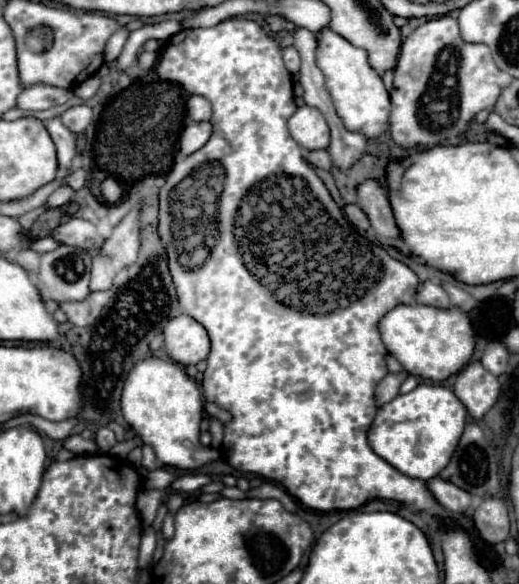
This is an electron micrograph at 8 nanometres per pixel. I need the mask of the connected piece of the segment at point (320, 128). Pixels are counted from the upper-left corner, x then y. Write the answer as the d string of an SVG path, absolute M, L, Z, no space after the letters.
M299 107L289 119L289 133L307 151L329 147L327 121L315 107Z

